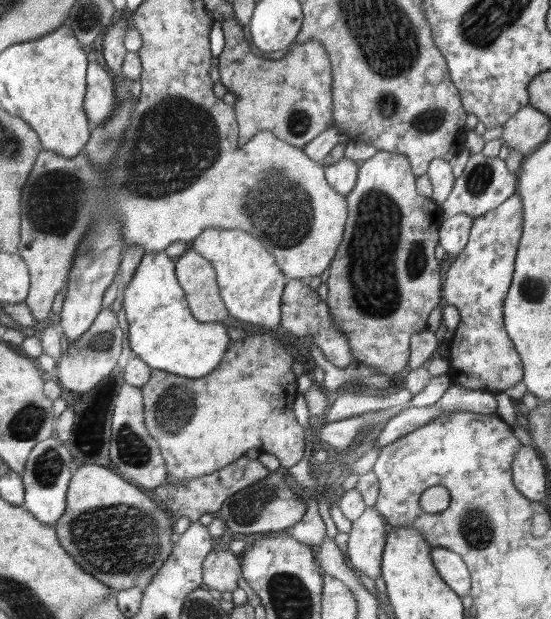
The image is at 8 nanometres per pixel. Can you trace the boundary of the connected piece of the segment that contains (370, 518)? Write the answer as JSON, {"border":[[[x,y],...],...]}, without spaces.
{"border":[[[374,505],[366,507],[363,515],[352,521],[346,555],[359,574],[374,580],[381,576],[382,553],[389,530]]]}

